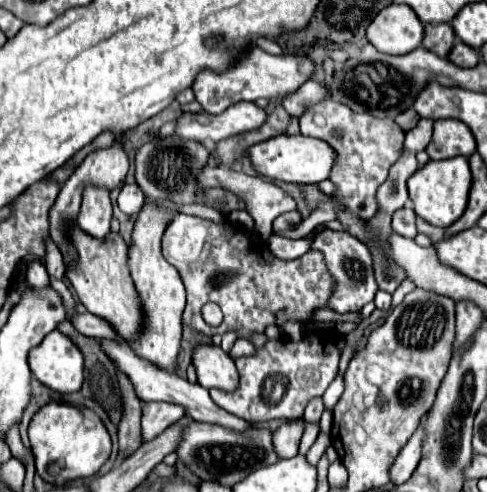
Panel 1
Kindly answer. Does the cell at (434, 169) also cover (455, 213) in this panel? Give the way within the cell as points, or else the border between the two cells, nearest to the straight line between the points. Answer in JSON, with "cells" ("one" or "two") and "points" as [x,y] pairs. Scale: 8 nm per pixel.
{"cells":"one","points":[[434,194],[456,203]]}

